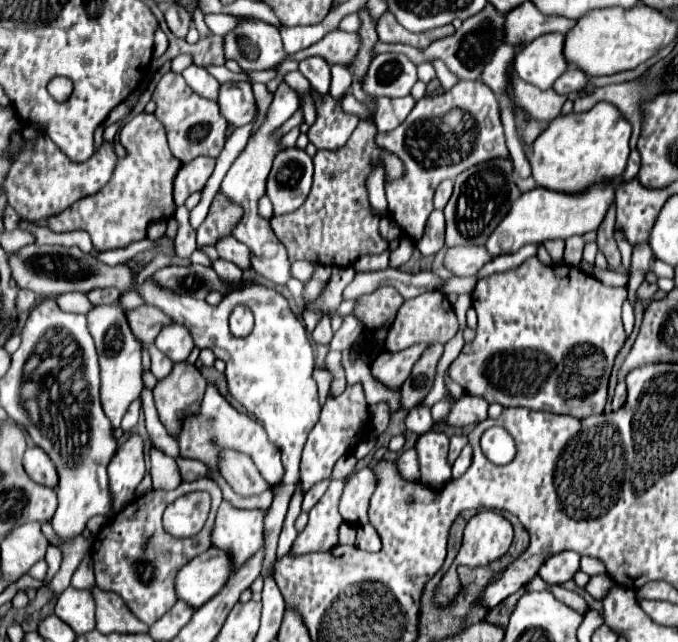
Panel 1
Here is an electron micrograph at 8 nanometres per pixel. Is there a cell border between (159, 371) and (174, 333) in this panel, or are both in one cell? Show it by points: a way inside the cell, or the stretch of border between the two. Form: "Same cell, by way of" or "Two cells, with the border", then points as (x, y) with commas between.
Two cells, with the border (154, 344), (157, 346), (157, 349), (160, 349), (163, 353), (165, 353), (167, 357), (169, 357), (169, 359), (172, 362), (174, 362)

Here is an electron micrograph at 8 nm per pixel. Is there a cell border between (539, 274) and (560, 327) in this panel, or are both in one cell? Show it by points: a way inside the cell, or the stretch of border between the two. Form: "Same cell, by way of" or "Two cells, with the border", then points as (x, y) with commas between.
Same cell, by way of (546, 302)

